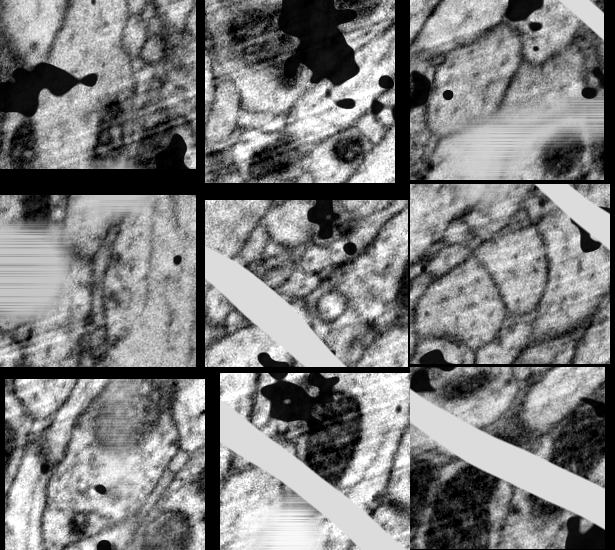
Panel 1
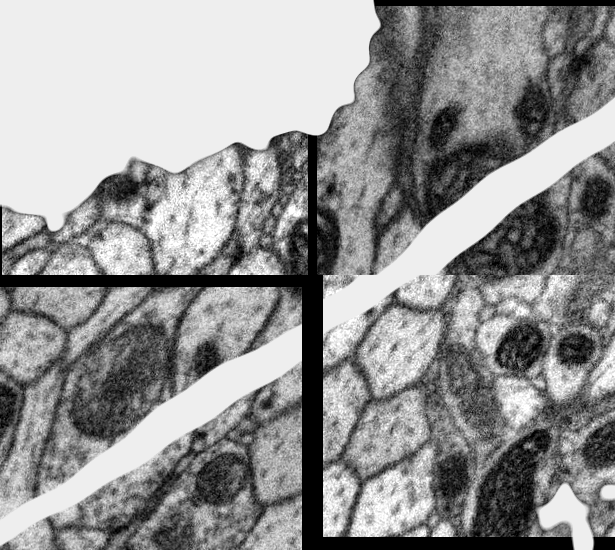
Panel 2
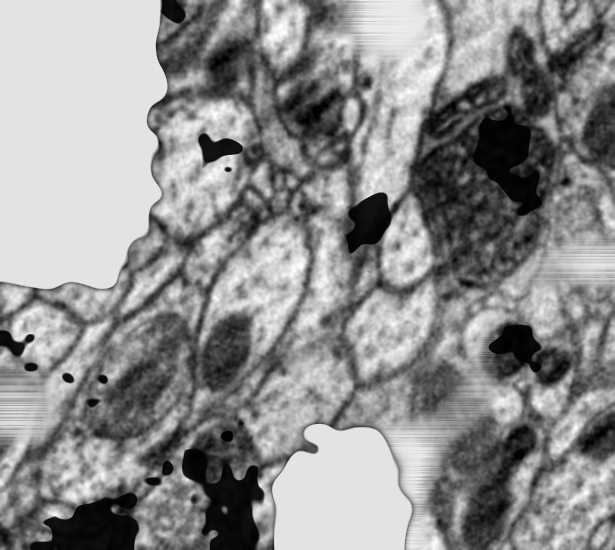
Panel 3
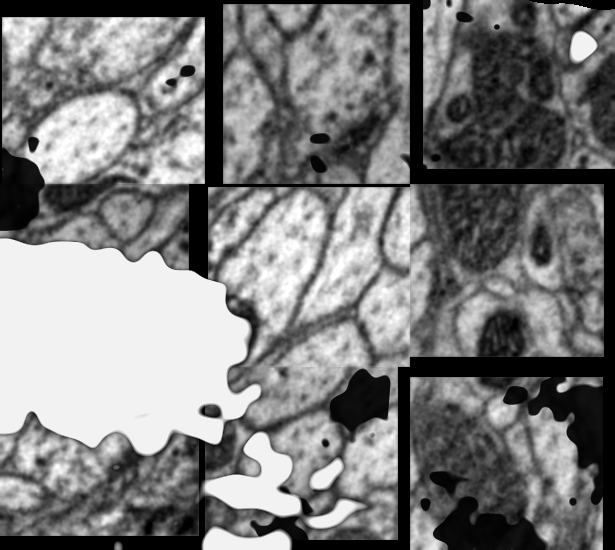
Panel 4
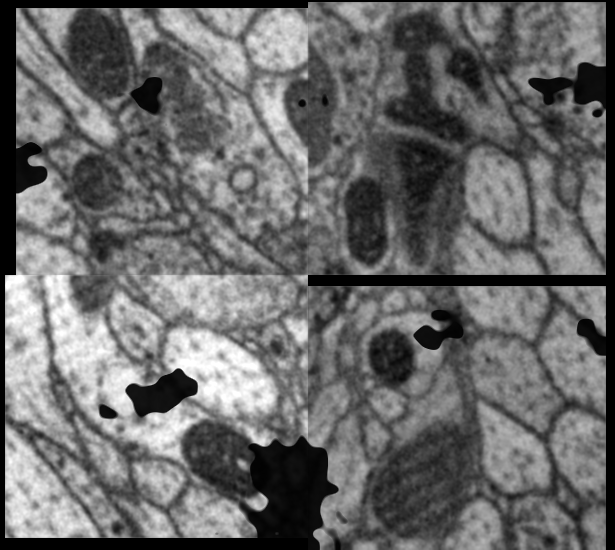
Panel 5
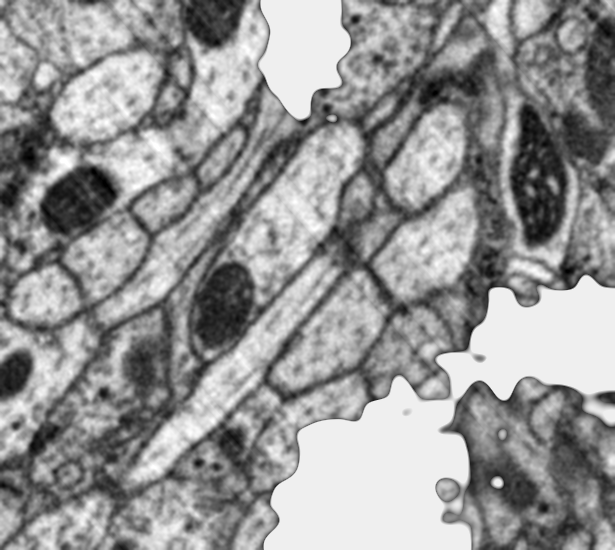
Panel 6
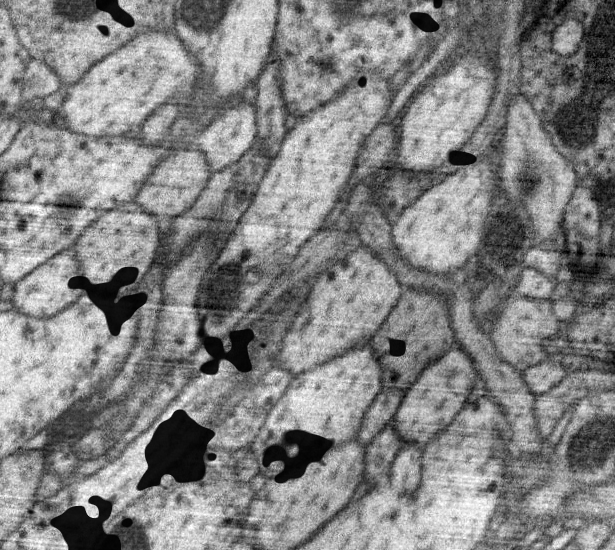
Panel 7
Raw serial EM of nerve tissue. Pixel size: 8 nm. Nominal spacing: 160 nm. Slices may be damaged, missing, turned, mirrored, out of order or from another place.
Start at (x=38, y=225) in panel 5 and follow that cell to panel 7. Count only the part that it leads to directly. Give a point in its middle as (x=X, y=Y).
(x=324, y=408)

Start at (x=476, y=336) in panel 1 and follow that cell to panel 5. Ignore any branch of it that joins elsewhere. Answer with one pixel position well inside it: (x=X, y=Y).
(x=215, y=528)

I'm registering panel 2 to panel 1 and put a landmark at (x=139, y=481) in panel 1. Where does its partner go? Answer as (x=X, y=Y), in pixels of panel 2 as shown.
(x=147, y=478)

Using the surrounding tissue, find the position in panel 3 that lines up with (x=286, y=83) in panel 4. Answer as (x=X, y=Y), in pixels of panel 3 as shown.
(x=268, y=79)

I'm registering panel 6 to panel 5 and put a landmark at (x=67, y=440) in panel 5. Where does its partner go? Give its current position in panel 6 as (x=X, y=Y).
(x=244, y=178)

